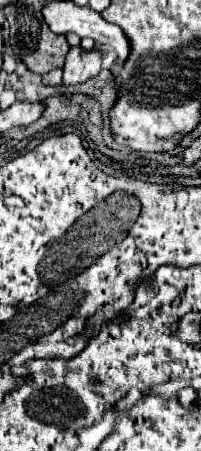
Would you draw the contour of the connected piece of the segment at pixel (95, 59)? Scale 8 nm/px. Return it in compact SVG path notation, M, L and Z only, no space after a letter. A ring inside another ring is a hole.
M80 46L72 48L68 52L66 64L64 64L64 76L62 76L62 86L76 86L82 84L94 76L98 76L102 68L102 56L98 50L84 52Z

